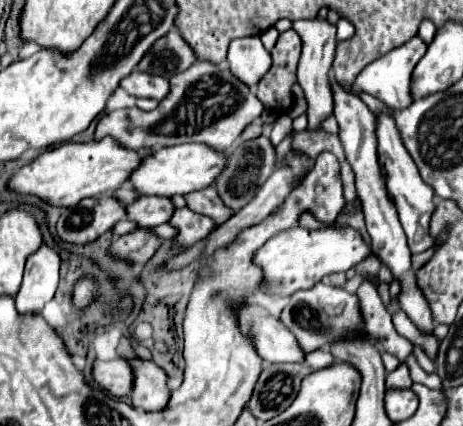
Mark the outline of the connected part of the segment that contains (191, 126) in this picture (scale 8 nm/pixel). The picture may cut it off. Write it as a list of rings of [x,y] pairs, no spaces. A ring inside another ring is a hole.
[[[208,60],[194,62],[186,72],[170,78],[170,92],[156,110],[144,112],[140,108],[114,110],[106,114],[96,128],[96,138],[112,136],[128,148],[164,148],[186,142],[202,142],[218,152],[226,152],[232,142],[252,124],[264,110],[250,86],[242,84],[230,70],[224,70],[222,96],[222,68]]]

